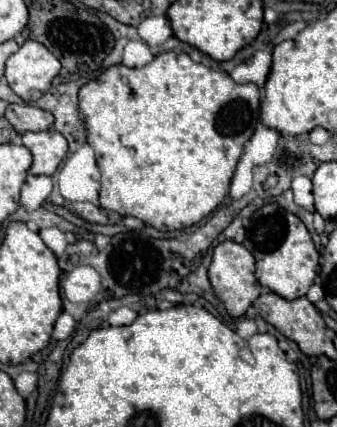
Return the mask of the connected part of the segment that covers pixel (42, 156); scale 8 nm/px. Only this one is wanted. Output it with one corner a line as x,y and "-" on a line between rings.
54,129
38,131
38,133
24,133
22,143
30,149
34,161
30,167
32,175
54,175
60,161
64,159
68,151
68,143
62,137
62,133

